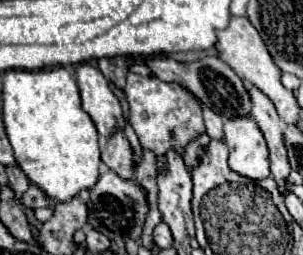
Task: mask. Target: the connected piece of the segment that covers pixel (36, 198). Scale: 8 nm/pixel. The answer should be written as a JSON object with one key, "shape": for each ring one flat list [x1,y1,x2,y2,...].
{"shape":[[29,186,29,190,23,194,21,204,25,208,33,210,33,208,43,208,43,206,55,206,55,200,53,198,49,200,49,196,45,192,41,192,37,186]]}

